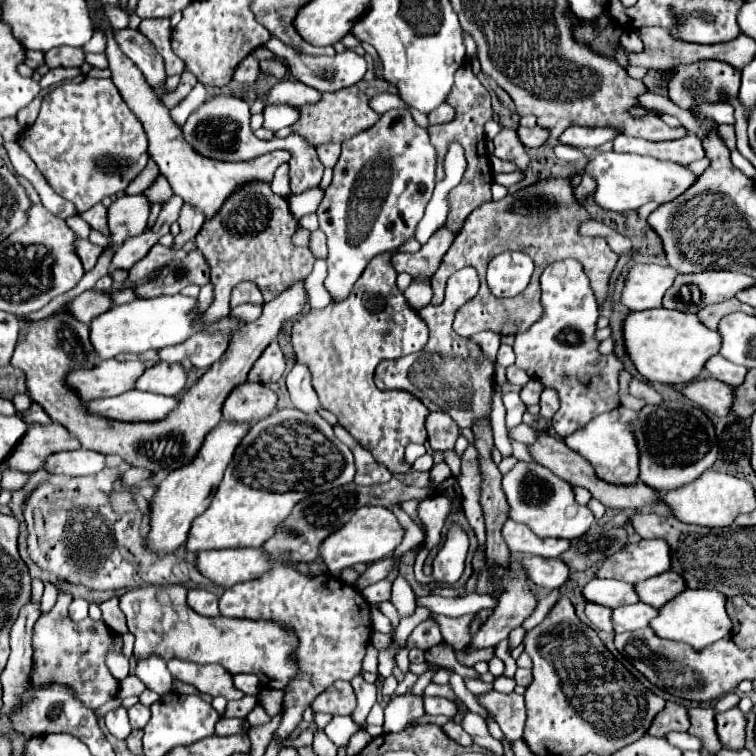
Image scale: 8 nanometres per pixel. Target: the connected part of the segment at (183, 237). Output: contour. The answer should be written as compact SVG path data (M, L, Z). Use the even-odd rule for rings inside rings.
M184 204L182 206L182 212L180 212L180 218L178 218L178 224L180 224L180 234L174 238L174 250L178 250L184 242L192 240L198 230L202 228L202 222L206 218L202 216L202 212L198 212L198 208L194 208L192 204Z

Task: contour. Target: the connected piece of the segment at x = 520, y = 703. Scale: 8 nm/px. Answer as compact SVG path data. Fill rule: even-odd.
M496 690L488 692L486 696L478 696L478 702L488 708L488 712L498 720L500 730L508 740L520 740L524 722L526 722L526 706L524 706L524 696L510 692L510 694L500 694Z

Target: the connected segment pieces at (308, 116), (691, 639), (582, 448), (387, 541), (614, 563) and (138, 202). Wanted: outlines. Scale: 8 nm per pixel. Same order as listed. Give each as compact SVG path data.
M376 78L370 82L362 80L346 90L322 94L322 100L318 104L300 108L300 120L292 126L292 130L296 134L300 134L302 138L306 138L312 146L318 146L324 142L344 142L352 136L356 136L358 132L370 128L374 122L378 122L380 114L370 108L370 98L376 94L382 94L382 92L390 92L390 82Z
M686 590L674 600L670 600L664 608L660 608L660 614L650 622L654 632L660 638L676 640L690 644L696 650L702 650L710 644L714 644L720 638L726 638L732 634L732 620L726 612L726 596L716 590Z
M624 406L614 408L606 414L596 416L594 420L590 420L590 424L582 426L578 432L566 436L564 442L570 450L582 454L586 460L592 462L598 478L612 484L634 484L638 480L638 444L630 428L634 416L638 416L638 412L628 410Z
M362 506L354 512L352 520L344 524L338 532L330 534L320 548L320 556L324 558L324 564L328 566L330 572L342 572L344 568L352 564L372 564L382 558L392 556L394 548L402 542L404 538L404 528L392 514L392 510L384 506Z
M640 540L624 546L604 564L600 564L598 578L616 578L636 584L650 576L664 574L672 568L670 546L666 540Z
M146 194L120 196L108 208L108 224L114 246L120 246L126 238L138 236L146 230L150 216L150 200Z

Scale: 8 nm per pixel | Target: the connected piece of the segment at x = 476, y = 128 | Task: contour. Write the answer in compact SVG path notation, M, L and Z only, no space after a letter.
M462 66L456 72L456 82L454 88L448 96L448 104L456 108L456 118L452 122L446 124L438 124L438 126L430 126L430 140L432 146L438 152L438 166L436 166L436 180L440 182L444 178L444 156L448 150L448 144L458 142L464 148L464 158L466 158L466 174L462 178L462 182L452 190L450 194L450 214L446 220L446 226L452 232L458 232L466 220L466 216L478 208L480 204L492 200L490 194L490 184L492 184L492 168L490 168L490 160L486 156L486 138L484 138L484 122L492 118L492 106L490 106L490 94L488 90L480 84L480 80L472 74L470 66Z

